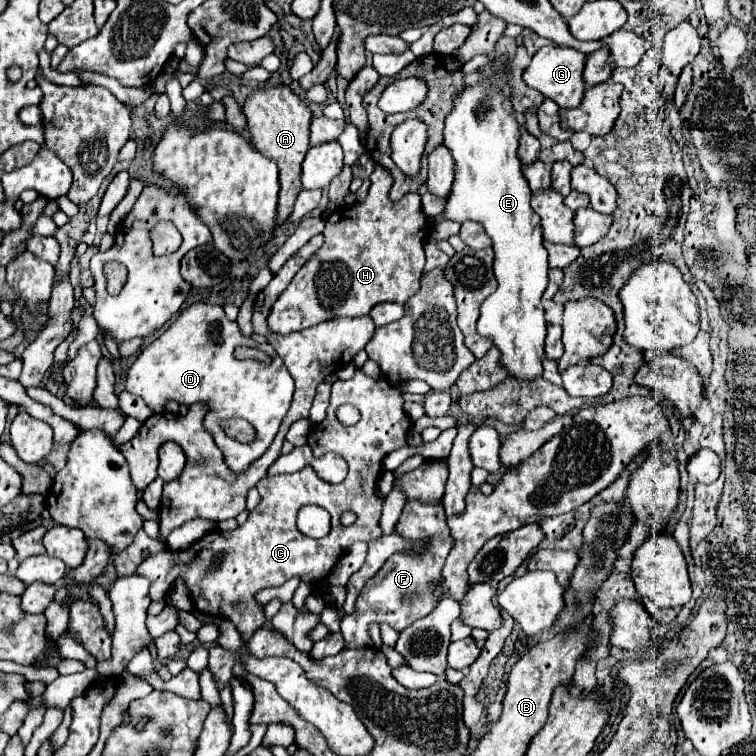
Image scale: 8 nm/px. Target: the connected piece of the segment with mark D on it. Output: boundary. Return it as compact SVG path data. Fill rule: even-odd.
M201 301L193 303L171 323L163 335L159 335L139 353L127 373L125 389L141 397L155 413L161 413L169 399L175 399L183 405L207 401L211 411L205 417L205 429L209 429L209 433L215 437L227 467L233 473L243 473L267 451L273 437L277 435L277 429L291 405L293 379L271 345L261 347L273 359L271 365L259 361L237 361L233 357L237 345L251 347L255 341L241 335L237 323L225 317L223 307ZM233 417L249 421L259 435L259 443L243 445L237 439L227 437L221 429L221 421Z

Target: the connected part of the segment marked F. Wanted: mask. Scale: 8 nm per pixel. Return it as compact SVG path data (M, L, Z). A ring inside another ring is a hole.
M407 501L395 525L395 533L399 533L403 539L409 539L409 541L427 539L427 545L421 551L413 549L413 551L395 553L393 557L385 561L385 565L381 567L381 571L377 571L377 575L369 581L369 585L363 587L355 603L355 611L351 615L345 615L341 621L341 633L345 637L347 649L371 647L371 637L367 633L369 623L389 623L393 629L403 631L417 619L429 615L437 607L443 595L441 585L433 585L441 581L441 569L445 565L449 551L453 549L453 537L447 527L443 505Z

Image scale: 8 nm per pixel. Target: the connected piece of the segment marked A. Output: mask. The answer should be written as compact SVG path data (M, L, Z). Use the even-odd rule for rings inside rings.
M273 85L251 93L243 105L243 113L247 117L247 129L251 133L251 143L255 145L255 149L261 155L277 161L281 181L279 217L283 221L293 211L293 203L297 199L297 193L301 191L299 173L301 173L301 161L309 151L309 123L313 117L311 109L291 91L289 85Z

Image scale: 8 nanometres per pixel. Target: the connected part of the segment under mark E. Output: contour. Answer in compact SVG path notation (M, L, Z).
M495 61L489 63L489 67L479 69L481 79L475 87L465 89L461 97L457 97L457 105L453 105L453 113L449 113L445 121L445 145L449 147L453 161L455 161L455 181L451 187L449 201L437 217L433 217L433 223L441 223L443 219L453 221L479 221L487 235L493 239L493 275L499 283L497 291L491 293L483 305L481 305L481 317L477 321L477 331L483 337L491 337L493 345L501 349L501 365L509 371L509 375L519 379L533 379L543 373L541 359L543 359L543 341L545 341L545 329L547 323L543 319L543 305L541 295L547 287L547 251L543 247L541 237L541 225L539 215L531 209L531 189L527 185L527 179L521 171L521 161L517 157L517 141L519 141L519 125L517 119L503 109L503 101L511 99L511 95L503 95L497 91L483 91L483 85L491 85L491 79L499 79L499 87L503 89L507 85L507 75L499 69Z

